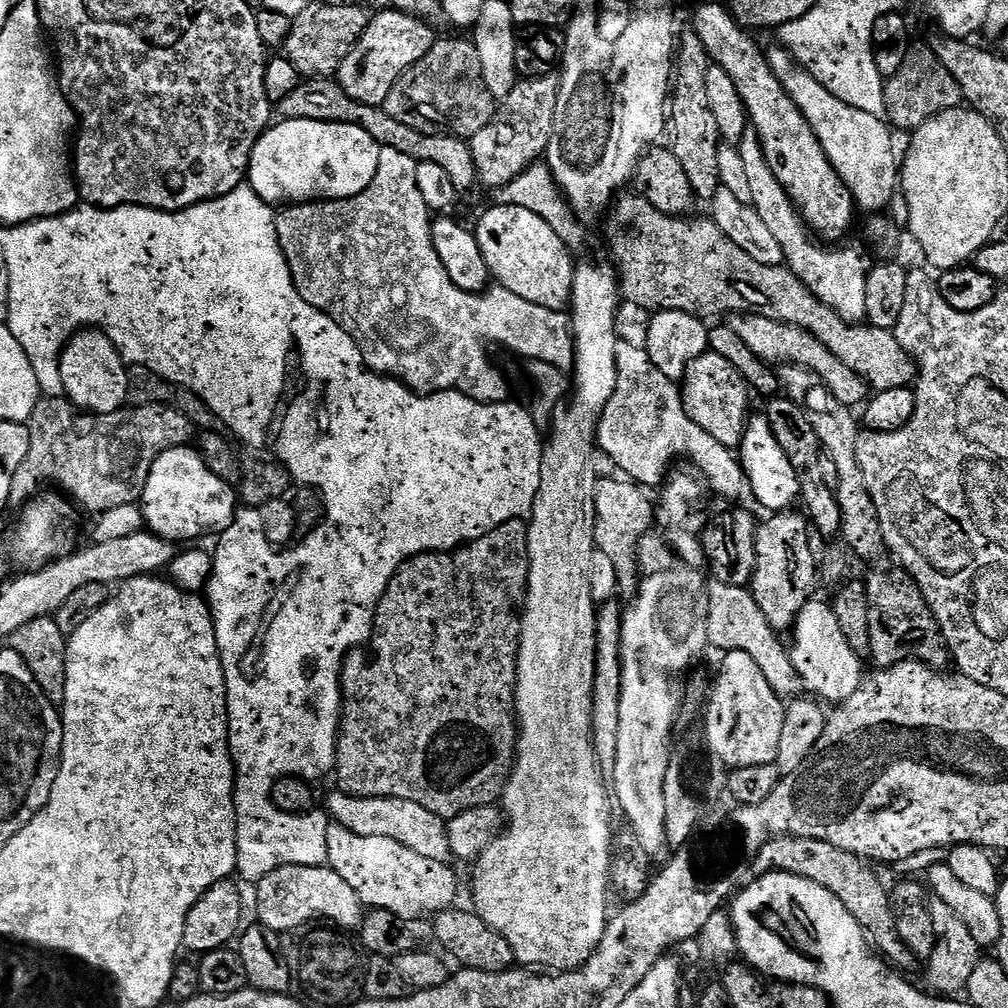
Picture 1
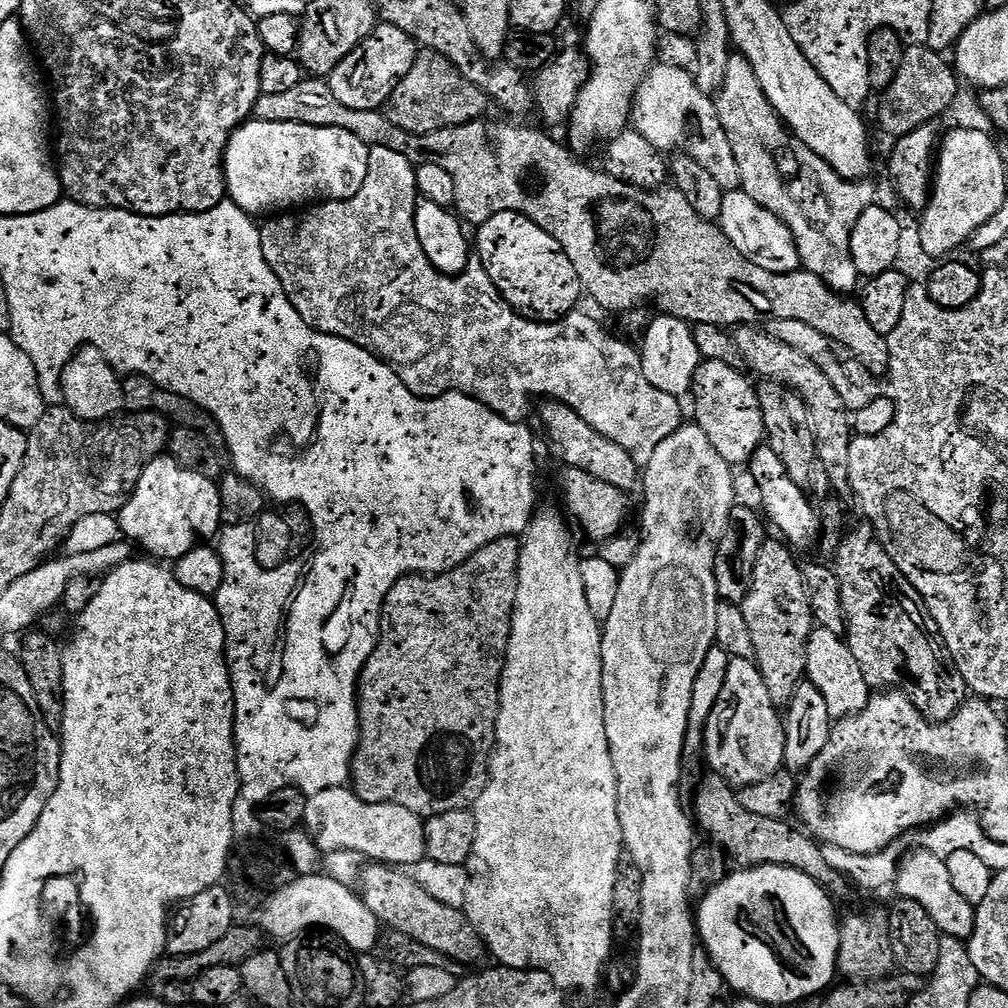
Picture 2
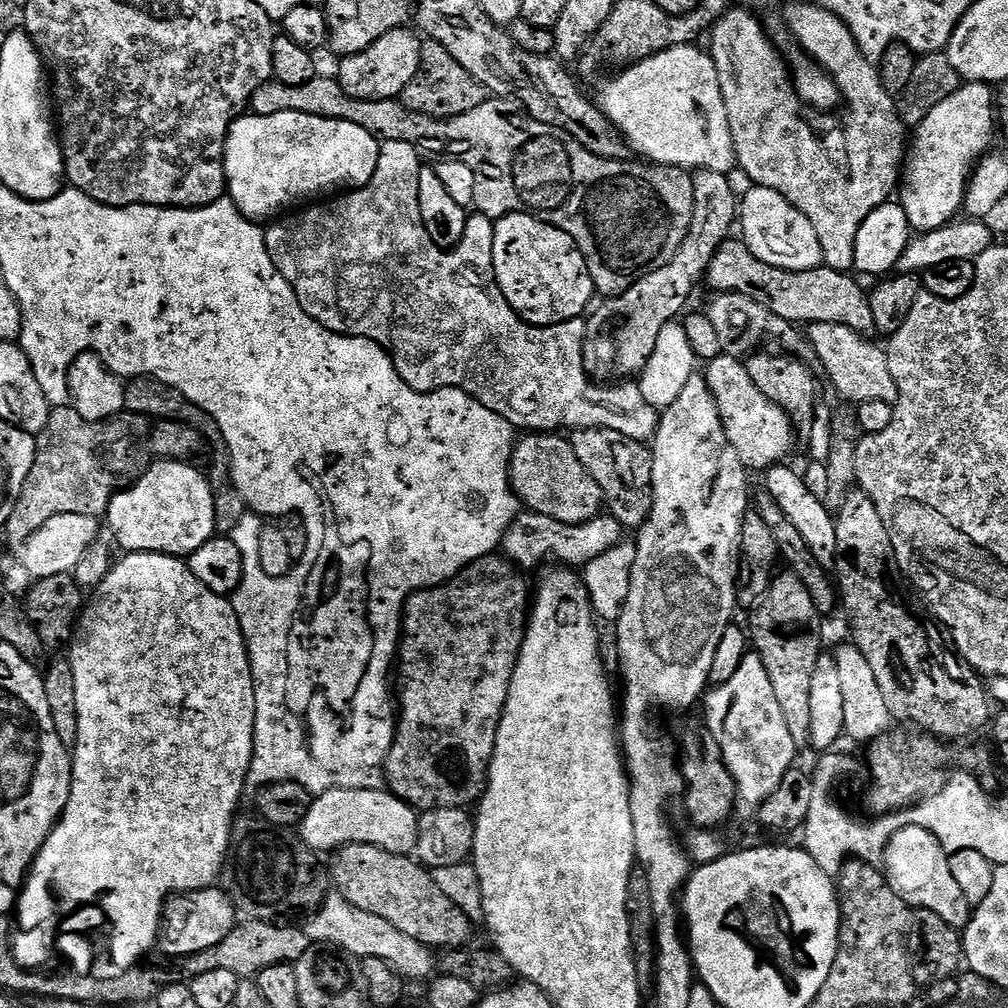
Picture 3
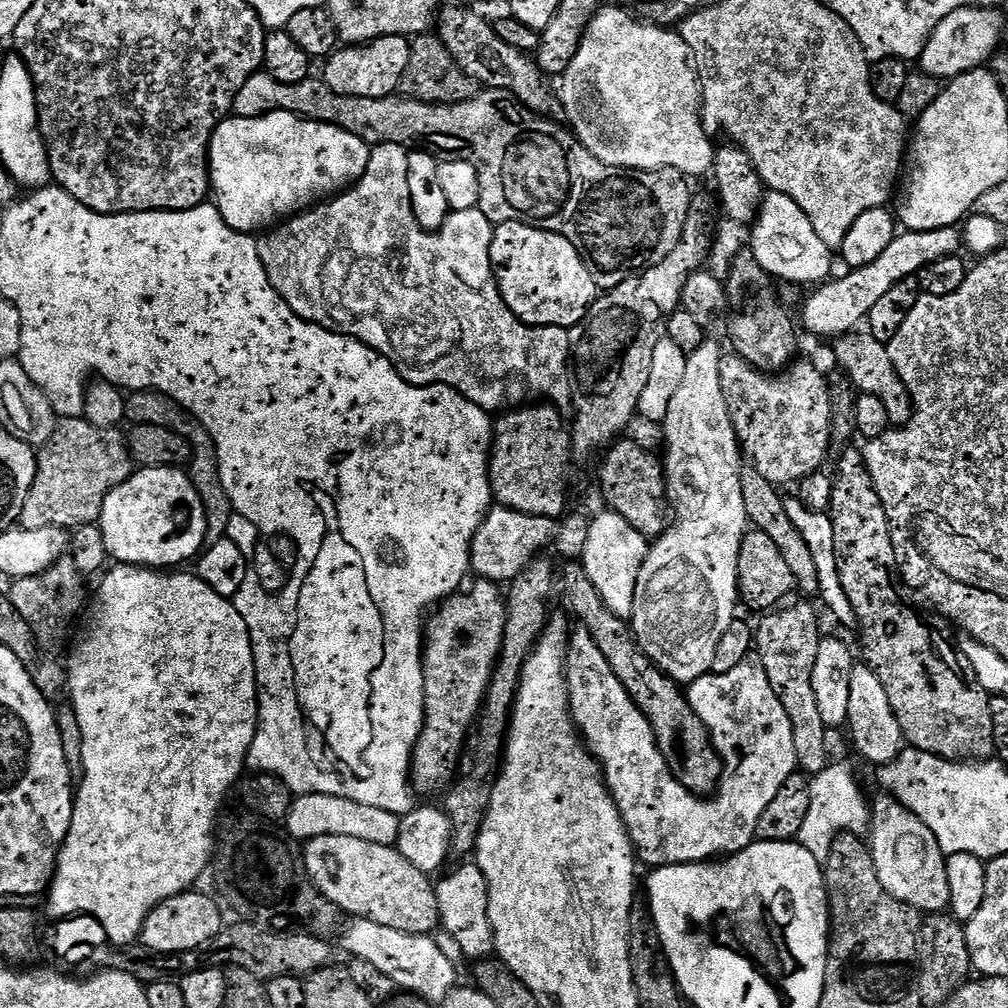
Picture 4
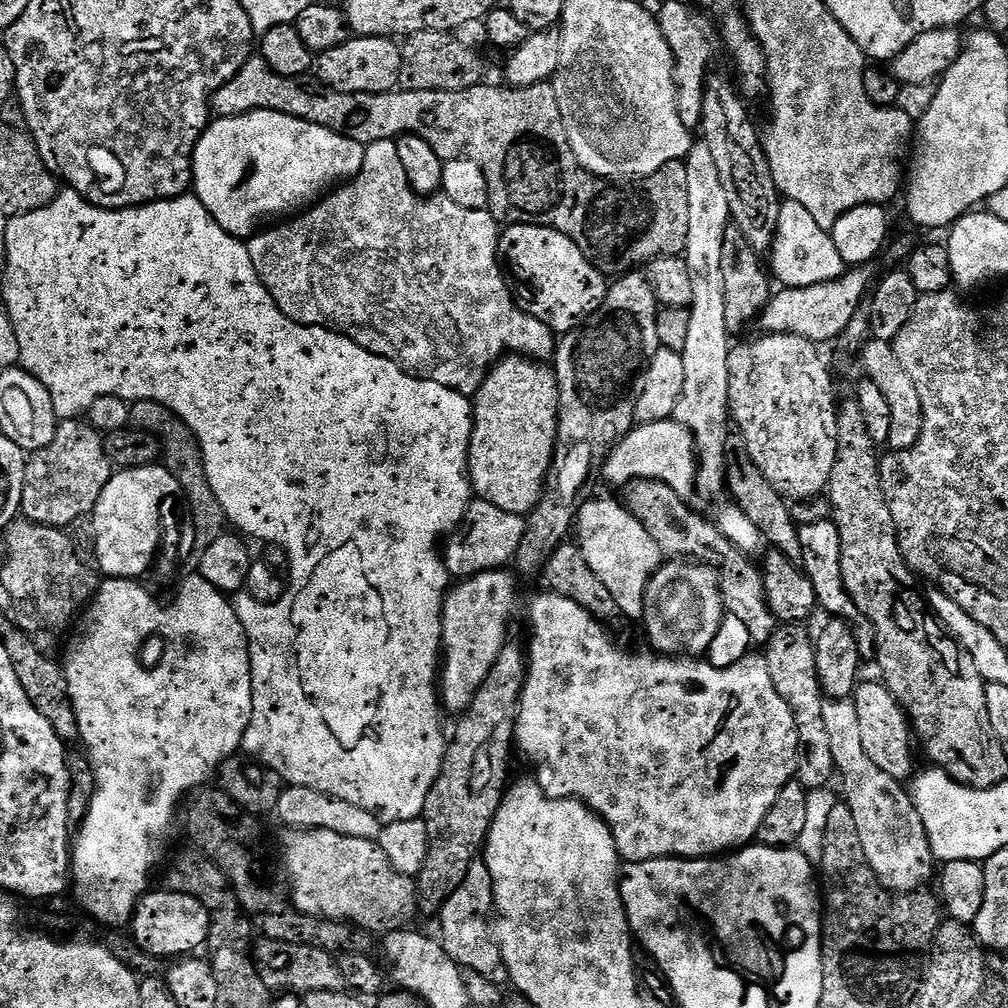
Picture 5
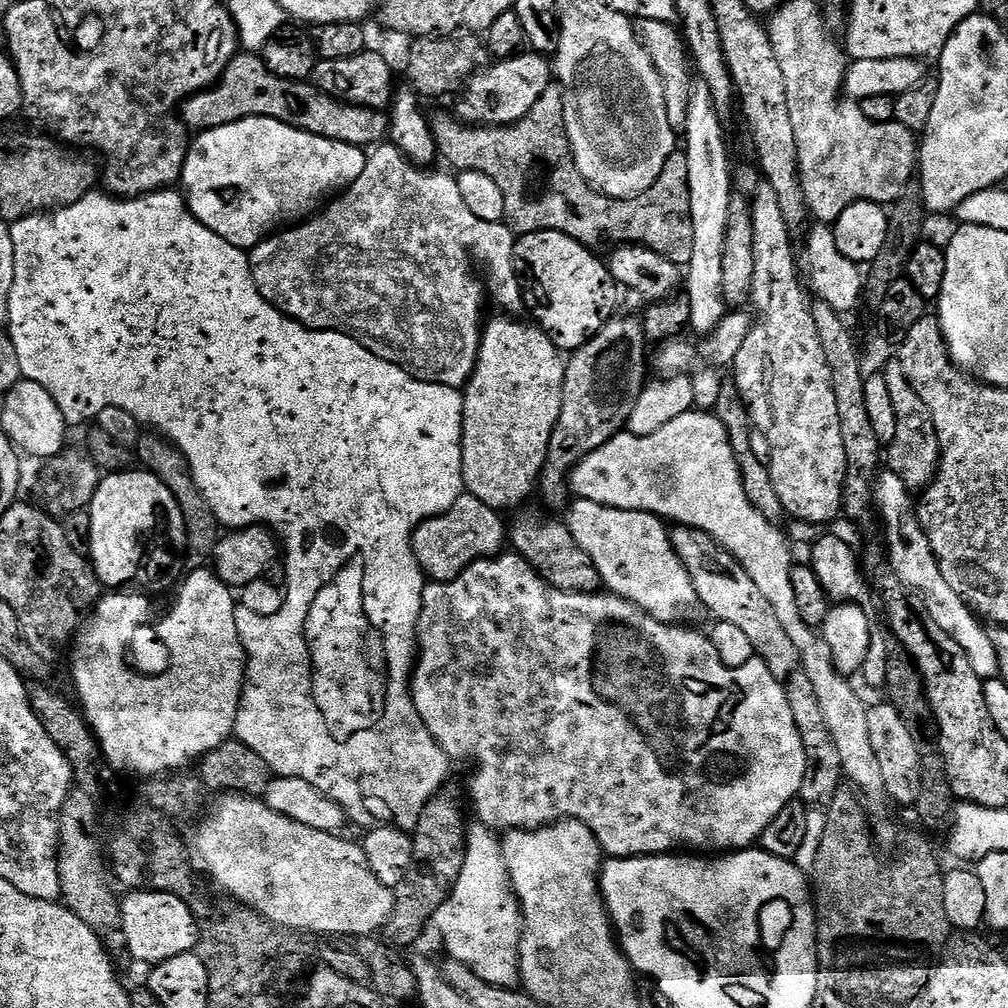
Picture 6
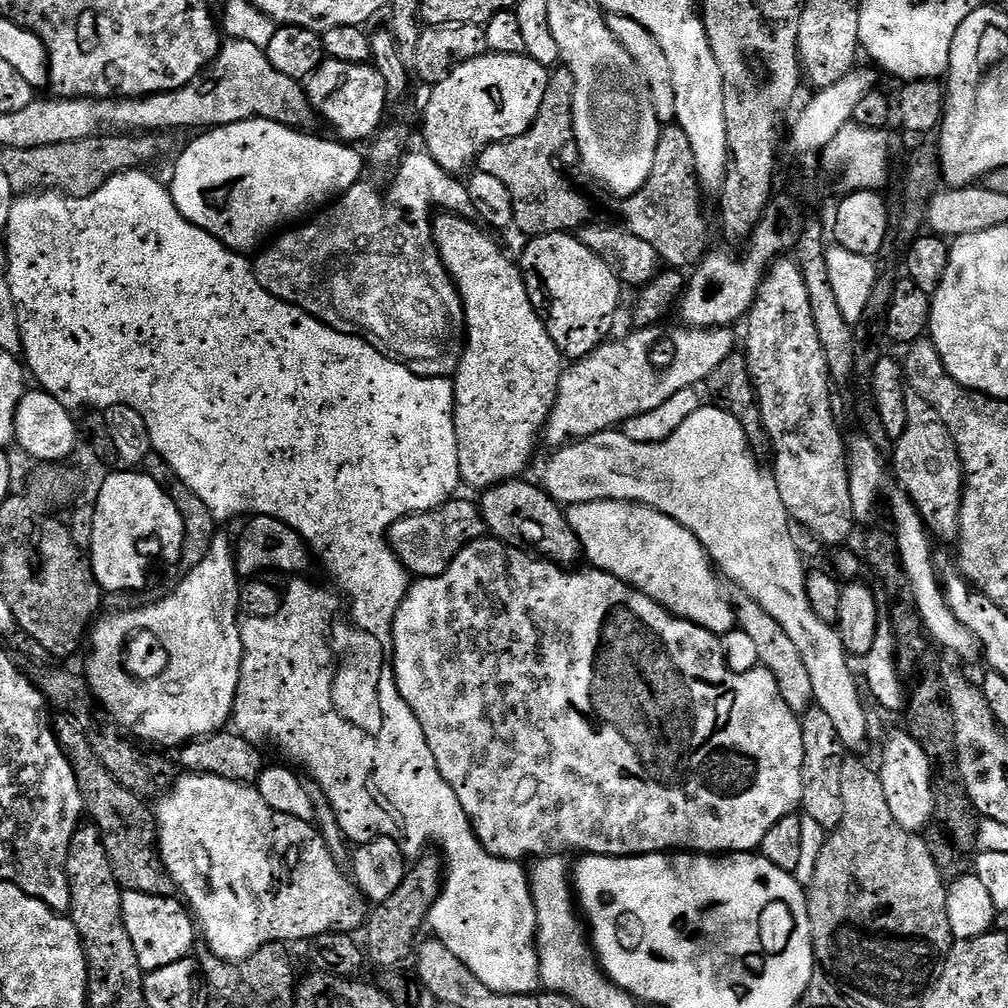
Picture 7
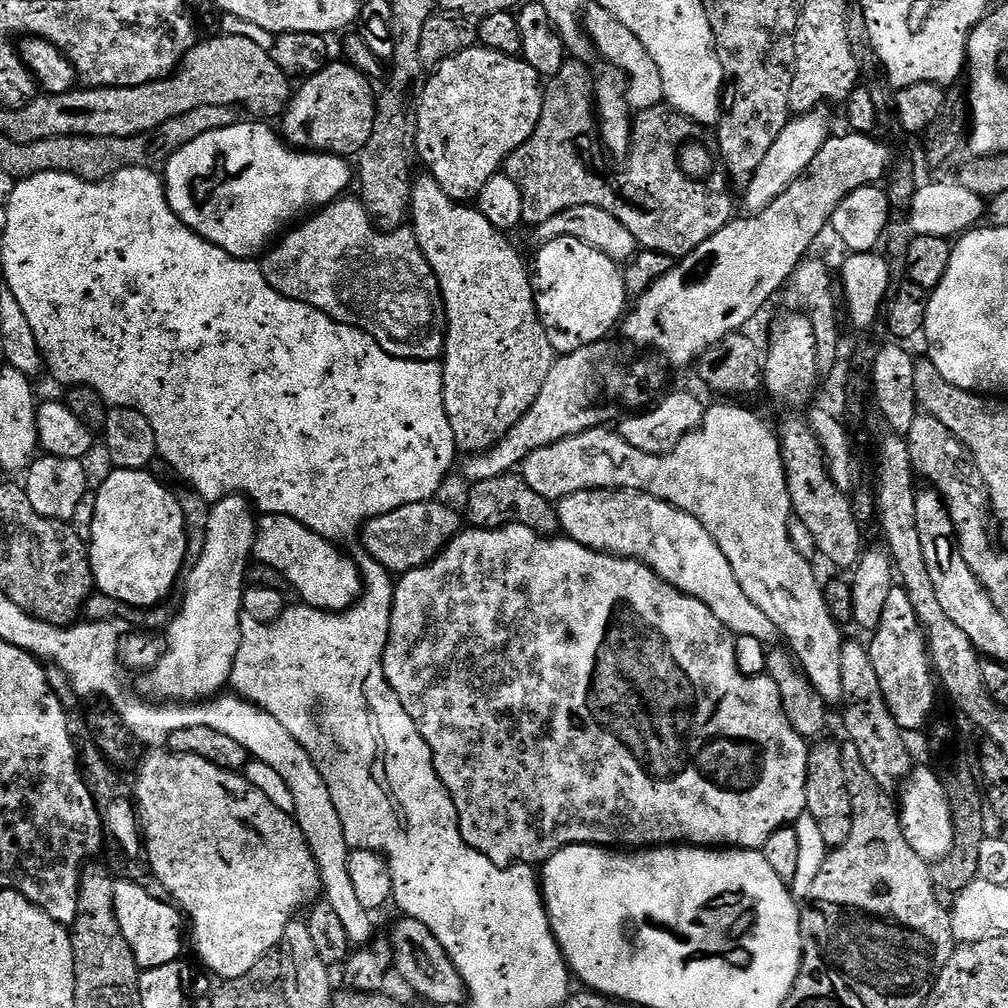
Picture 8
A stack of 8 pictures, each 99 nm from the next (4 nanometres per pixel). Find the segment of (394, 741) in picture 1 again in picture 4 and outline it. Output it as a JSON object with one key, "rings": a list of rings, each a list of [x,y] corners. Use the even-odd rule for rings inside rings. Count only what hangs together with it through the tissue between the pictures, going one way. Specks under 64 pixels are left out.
{"rings":[[[477,579],[467,592],[448,597],[427,617],[424,629],[424,725],[412,751],[410,779],[417,793],[443,793],[458,772],[464,742],[472,731],[502,650],[508,605],[501,585]]]}

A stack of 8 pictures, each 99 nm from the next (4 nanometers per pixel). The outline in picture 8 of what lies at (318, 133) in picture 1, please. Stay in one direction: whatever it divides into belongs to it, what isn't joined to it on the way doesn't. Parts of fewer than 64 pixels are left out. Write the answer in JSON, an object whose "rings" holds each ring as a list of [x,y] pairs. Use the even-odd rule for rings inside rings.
{"rings":[[[237,122],[222,130],[210,130],[202,134],[202,138],[194,138],[194,142],[182,146],[182,150],[168,159],[162,172],[168,205],[172,207],[172,213],[180,219],[180,223],[214,246],[226,250],[226,254],[230,254],[235,260],[259,257],[260,247],[267,240],[275,241],[289,225],[305,215],[303,212],[307,208],[323,209],[341,199],[347,193],[344,191],[354,184],[354,168],[345,157],[331,156],[328,152],[297,150],[285,143],[277,133],[276,137],[264,125],[267,123],[248,123],[252,124]]]}

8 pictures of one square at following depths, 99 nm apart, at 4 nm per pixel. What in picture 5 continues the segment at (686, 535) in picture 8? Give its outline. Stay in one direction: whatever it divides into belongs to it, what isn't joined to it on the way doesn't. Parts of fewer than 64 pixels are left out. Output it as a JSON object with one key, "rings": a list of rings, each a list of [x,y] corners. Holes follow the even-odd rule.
{"rings":[[[592,498],[582,506],[574,532],[577,537],[580,535],[578,543],[582,554],[586,554],[586,562],[590,562],[590,570],[598,574],[598,579],[605,584],[606,590],[610,590],[614,602],[618,602],[621,617],[629,616],[639,621],[646,612],[648,583],[662,563],[660,547],[650,536],[650,530],[646,530],[646,526],[642,526],[642,522],[638,522],[638,518],[634,518],[634,514],[630,514],[619,499]]]}

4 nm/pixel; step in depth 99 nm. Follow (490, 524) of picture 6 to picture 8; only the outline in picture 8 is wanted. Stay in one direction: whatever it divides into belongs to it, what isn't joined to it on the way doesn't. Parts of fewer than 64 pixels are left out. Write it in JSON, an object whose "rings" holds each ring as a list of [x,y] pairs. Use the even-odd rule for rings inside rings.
{"rings":[[[435,499],[423,500],[390,514],[374,516],[364,525],[358,540],[364,543],[367,559],[376,560],[387,572],[403,574],[418,570],[439,556],[440,551],[462,530],[462,516],[444,504],[436,504]]]}

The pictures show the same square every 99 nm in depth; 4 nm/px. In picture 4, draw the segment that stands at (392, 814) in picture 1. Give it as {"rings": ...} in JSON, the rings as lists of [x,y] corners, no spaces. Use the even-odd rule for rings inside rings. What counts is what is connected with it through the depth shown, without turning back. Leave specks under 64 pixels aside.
{"rings":[[[330,794],[297,795],[288,812],[286,827],[288,833],[301,842],[323,836],[337,836],[362,838],[362,842],[395,845],[400,829],[400,816],[378,806],[362,806],[362,802],[350,802],[350,798],[334,798]]]}

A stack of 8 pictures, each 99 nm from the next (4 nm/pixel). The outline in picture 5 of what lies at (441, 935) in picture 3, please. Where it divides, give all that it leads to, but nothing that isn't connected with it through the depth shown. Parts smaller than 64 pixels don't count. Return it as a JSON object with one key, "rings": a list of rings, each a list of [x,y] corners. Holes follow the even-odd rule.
{"rings":[[[288,830],[284,836],[284,864],[288,867],[292,902],[307,916],[319,916],[330,920],[351,922],[357,929],[369,933],[387,934],[401,931],[418,916],[416,880],[403,876],[390,864],[390,858],[374,840],[350,838],[346,834],[334,834],[334,830]]]}

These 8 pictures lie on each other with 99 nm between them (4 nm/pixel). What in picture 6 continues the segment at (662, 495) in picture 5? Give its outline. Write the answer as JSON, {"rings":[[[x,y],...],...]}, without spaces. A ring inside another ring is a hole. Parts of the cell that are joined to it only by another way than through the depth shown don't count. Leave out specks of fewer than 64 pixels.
{"rings":[[[676,526],[671,529],[672,545],[678,558],[682,558],[682,566],[690,574],[694,582],[694,590],[698,594],[700,604],[708,607],[716,615],[719,622],[730,622],[730,626],[738,626],[750,638],[753,653],[766,662],[770,674],[778,681],[787,681],[797,671],[800,652],[794,650],[794,642],[786,638],[786,630],[782,630],[782,622],[778,622],[778,614],[774,614],[774,606],[766,602],[762,590],[746,574],[746,570],[728,553],[724,547],[710,534],[701,528]]]}

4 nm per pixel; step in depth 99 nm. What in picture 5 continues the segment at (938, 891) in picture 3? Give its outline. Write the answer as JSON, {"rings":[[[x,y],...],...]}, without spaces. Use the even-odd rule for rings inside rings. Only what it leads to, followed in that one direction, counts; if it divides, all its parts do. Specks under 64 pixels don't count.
{"rings":[[[825,699],[822,715],[826,718],[838,780],[844,783],[842,800],[850,814],[854,814],[858,838],[862,838],[862,850],[866,850],[866,862],[870,862],[880,883],[893,893],[921,891],[931,880],[933,883],[934,857],[928,831],[922,826],[920,811],[914,806],[909,789],[901,781],[890,778],[890,774],[881,770],[870,754],[866,754],[858,710],[851,699]]]}

